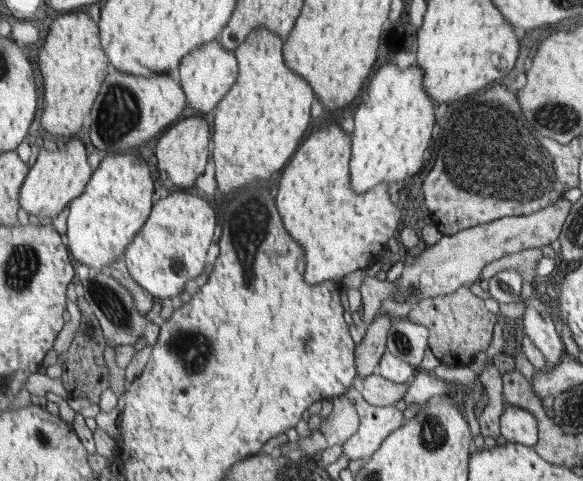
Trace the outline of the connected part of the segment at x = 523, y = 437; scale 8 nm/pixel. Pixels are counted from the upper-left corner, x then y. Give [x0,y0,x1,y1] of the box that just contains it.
[499,403,538,446]

